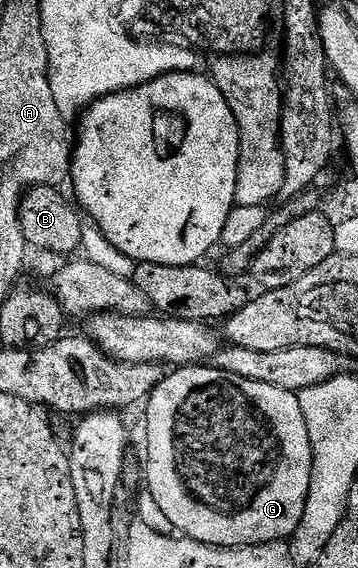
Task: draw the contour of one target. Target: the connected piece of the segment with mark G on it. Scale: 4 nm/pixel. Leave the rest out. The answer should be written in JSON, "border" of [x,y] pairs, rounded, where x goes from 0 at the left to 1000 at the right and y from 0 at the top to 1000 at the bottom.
{"border":[[[581,641],[522,643],[480,651],[433,681],[411,708],[416,729],[405,734],[405,769],[416,775],[416,806],[399,812],[399,840],[416,845],[411,864],[444,886],[455,907],[483,923],[486,933],[508,945],[528,945],[556,956],[606,960],[615,967],[673,967],[682,960],[754,960],[763,952],[793,954],[818,944],[846,914],[858,893],[858,864],[869,857],[874,827],[874,789],[869,766],[858,759],[858,738],[846,738],[846,717],[835,717],[827,692],[791,688],[791,681],[757,681],[746,674],[712,674],[668,660],[587,646]]]}

